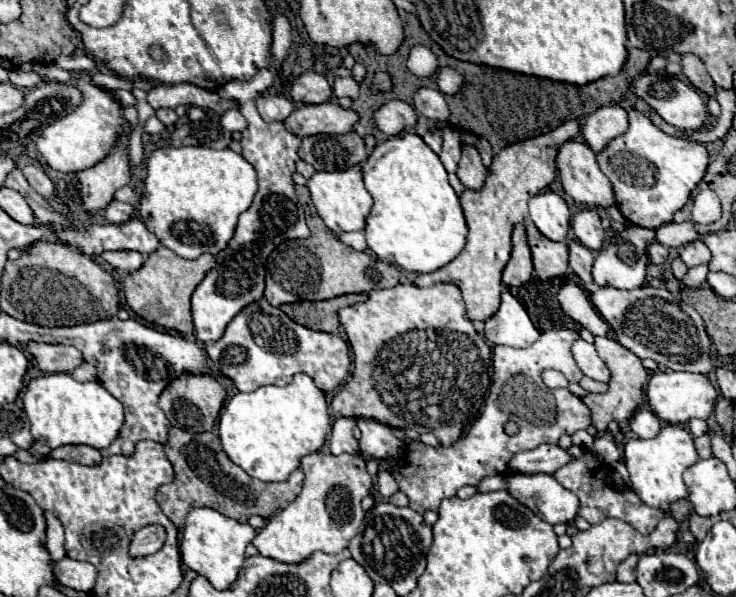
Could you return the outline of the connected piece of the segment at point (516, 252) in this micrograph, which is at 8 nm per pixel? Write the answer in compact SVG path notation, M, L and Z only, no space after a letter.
M515 224L513 228L513 252L511 260L503 270L503 284L505 286L521 286L525 284L533 274L533 262L531 262L531 248L527 246L527 234L525 224Z

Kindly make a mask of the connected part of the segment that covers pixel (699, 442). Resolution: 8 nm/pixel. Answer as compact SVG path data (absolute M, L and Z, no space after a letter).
M707 430L703 436L695 438L695 446L697 446L697 452L699 452L699 458L711 458L713 452L711 452L711 438L715 436L713 430Z

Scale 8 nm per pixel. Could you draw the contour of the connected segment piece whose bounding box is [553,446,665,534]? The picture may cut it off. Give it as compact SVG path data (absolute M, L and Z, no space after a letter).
M571 446L567 448L571 454L571 462L567 462L567 466L559 468L553 478L567 490L571 490L577 498L579 498L579 516L583 516L589 524L597 524L605 518L619 518L625 520L627 524L631 524L637 532L641 534L651 534L651 530L655 530L657 522L661 518L665 518L663 510L655 510L651 506L647 506L631 488L627 490L619 490L615 486L609 484L607 480L607 464L601 462L591 450L579 448L579 446Z

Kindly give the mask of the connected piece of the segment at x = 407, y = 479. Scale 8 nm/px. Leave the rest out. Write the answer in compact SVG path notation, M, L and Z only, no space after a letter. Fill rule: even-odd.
M553 328L541 334L541 338L529 346L529 348L509 348L509 346L495 346L493 348L493 384L489 390L489 398L485 400L480 416L470 424L467 432L453 444L453 446L427 446L421 440L405 440L405 464L403 462L389 462L381 460L379 464L395 478L399 484L399 490L409 496L409 508L413 508L419 514L425 514L427 510L439 510L439 504L443 498L455 496L459 488L467 484L479 484L485 476L503 474L505 464L509 458L523 450L533 450L541 444L557 444L561 434L575 434L577 430L583 430L591 424L591 410L585 406L581 398L571 394L569 390L551 390L541 380L541 370L553 368L561 370L569 382L579 382L583 378L583 372L579 370L573 354L571 354L571 342L575 338L581 338L575 330L567 328ZM507 422L515 422L519 426L517 434L507 434L505 426Z

